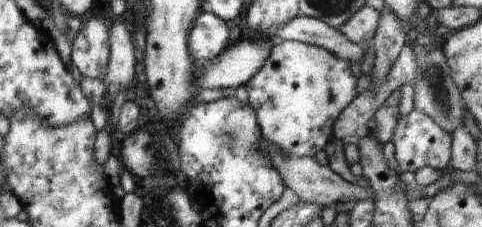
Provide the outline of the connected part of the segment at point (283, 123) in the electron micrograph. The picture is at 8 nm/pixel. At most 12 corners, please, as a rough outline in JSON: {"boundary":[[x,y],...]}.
{"boundary":[[274,42],[245,84],[262,138],[314,157],[358,96],[347,60]]}

